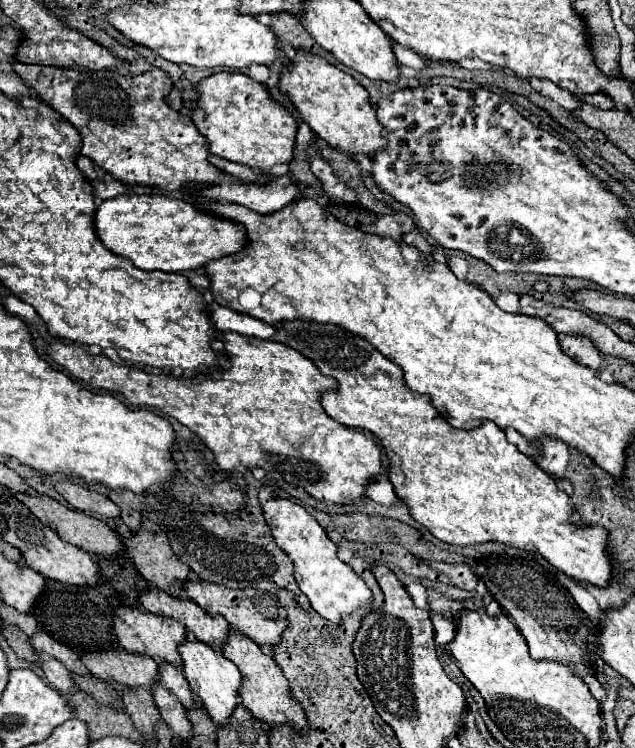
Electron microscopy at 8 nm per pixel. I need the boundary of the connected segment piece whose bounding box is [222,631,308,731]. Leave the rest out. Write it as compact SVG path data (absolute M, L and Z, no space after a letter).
M230 631L228 633L228 641L222 647L222 653L226 659L230 659L232 663L238 665L240 673L242 673L242 685L240 685L240 697L242 703L248 711L252 711L252 715L268 725L280 725L280 723L292 723L296 731L306 731L308 723L304 717L304 711L300 707L300 703L296 703L290 697L290 689L288 689L288 681L282 675L282 669L276 665L276 661L264 653L264 649L260 645L256 645L250 637Z

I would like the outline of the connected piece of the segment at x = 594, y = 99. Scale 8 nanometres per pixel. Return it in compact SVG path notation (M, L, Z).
M592 93L592 95L584 95L582 97L586 103L592 103L594 107L600 107L600 109L612 109L614 107L614 101L606 95L606 93Z

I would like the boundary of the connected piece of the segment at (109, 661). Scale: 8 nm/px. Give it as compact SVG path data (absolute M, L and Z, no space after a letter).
M92 651L80 653L82 663L92 675L128 687L152 687L158 677L158 663L140 653L128 651Z

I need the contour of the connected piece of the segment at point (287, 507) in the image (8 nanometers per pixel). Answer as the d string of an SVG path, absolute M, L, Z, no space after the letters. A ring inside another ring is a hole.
M262 487L258 499L276 545L290 557L294 565L294 579L318 615L332 623L340 623L344 613L352 613L360 605L372 601L368 585L346 563L338 559L336 545L328 539L326 531L316 523L314 517L310 517L304 507L278 497L270 487Z

